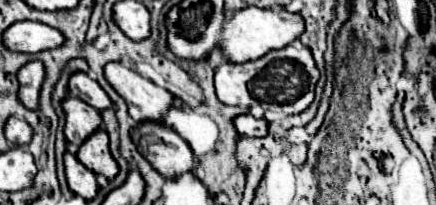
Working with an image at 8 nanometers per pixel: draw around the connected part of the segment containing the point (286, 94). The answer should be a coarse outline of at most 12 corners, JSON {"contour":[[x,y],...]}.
{"contour":[[295,40],[223,62],[217,98],[287,116],[311,104],[319,70]]}

